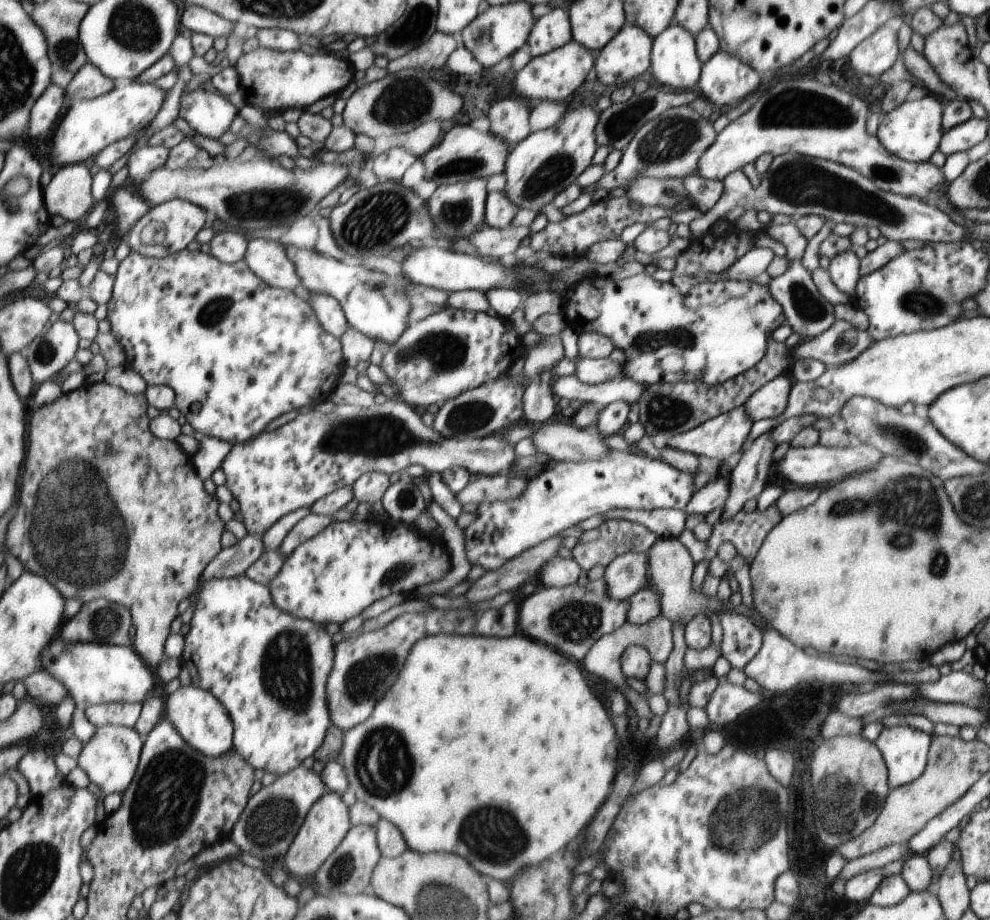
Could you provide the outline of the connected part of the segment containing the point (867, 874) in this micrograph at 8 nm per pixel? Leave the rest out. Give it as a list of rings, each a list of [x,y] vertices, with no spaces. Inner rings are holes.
[[[901,858],[897,862],[891,862],[891,864],[883,866],[883,868],[875,868],[875,870],[868,870],[851,876],[849,880],[845,881],[843,896],[853,902],[869,901],[869,896],[872,896],[873,891],[876,890],[883,878],[893,876],[893,874],[899,875],[903,860],[904,858]]]

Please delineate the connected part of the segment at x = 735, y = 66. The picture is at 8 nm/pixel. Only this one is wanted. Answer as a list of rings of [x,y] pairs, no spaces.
[[[715,51],[705,62],[700,76],[699,95],[722,111],[753,95],[761,84],[761,75],[738,57]]]

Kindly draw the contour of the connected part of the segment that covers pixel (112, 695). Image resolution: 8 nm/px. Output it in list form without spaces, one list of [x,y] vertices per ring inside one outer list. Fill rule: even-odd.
[[[59,636],[55,637],[51,646],[43,652],[41,670],[47,670],[55,680],[62,682],[82,711],[109,702],[145,703],[157,688],[155,672],[133,646],[109,645],[104,640],[67,644]]]

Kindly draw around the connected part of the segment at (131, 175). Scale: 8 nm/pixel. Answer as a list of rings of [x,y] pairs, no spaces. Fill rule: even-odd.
[[[146,144],[137,149],[127,160],[127,183],[134,183],[148,177],[150,172],[165,166],[170,148]]]

